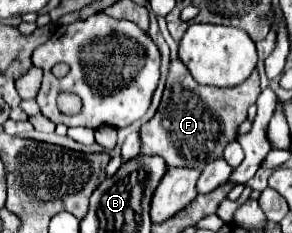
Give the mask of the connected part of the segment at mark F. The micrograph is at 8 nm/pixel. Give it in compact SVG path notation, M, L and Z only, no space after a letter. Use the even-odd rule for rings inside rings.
M179 59L171 61L161 105L155 117L141 127L141 153L161 155L169 167L203 169L209 161L223 157L223 149L237 137L239 125L247 119L247 109L257 101L259 93L257 71L251 73L245 85L219 89L199 85Z

